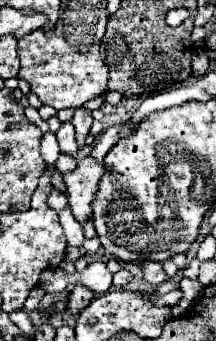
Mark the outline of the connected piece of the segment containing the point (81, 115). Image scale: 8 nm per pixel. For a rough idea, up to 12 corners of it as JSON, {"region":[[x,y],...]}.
{"region":[[77,109],[73,127],[77,131],[77,145],[85,147],[93,117],[87,109]]}

